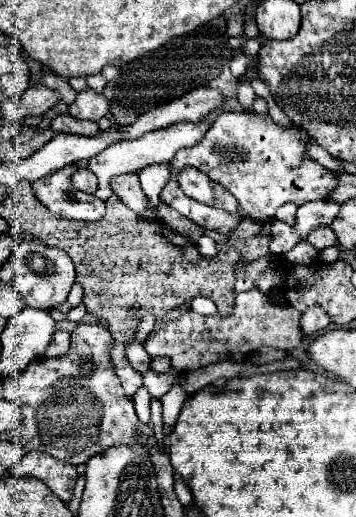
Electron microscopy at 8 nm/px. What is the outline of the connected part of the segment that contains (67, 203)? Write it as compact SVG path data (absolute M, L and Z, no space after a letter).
M65 166L51 176L39 178L33 182L33 192L43 202L43 206L61 218L97 222L105 216L105 204L93 194L73 188L71 176L75 172L77 166Z

